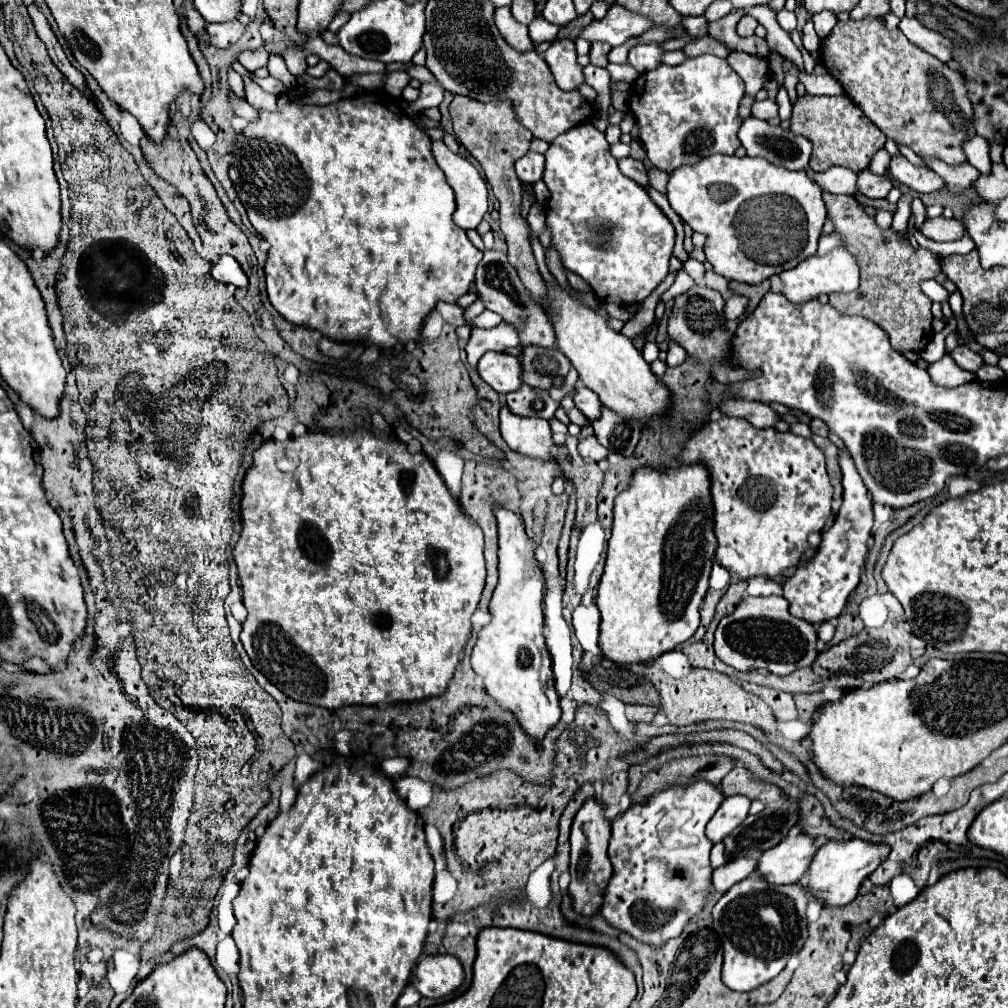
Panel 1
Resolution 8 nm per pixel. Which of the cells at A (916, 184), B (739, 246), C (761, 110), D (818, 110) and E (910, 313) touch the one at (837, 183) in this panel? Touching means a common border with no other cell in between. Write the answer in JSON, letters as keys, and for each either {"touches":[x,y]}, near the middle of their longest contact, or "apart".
{"A":"apart","B":{"touches":[813,180]},"C":"apart","D":{"touches":[833,166]},"E":{"touches":[838,194]}}

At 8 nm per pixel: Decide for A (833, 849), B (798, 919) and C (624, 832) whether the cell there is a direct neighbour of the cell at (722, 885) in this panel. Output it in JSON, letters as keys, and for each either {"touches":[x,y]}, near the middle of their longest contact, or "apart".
{"A":"apart","B":{"touches":[738,882]},"C":{"touches":[711,881]}}

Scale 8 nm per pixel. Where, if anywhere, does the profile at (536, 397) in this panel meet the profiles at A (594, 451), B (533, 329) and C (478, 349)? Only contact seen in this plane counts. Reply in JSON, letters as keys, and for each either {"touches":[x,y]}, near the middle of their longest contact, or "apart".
{"A":"apart","B":"apart","C":"apart"}

